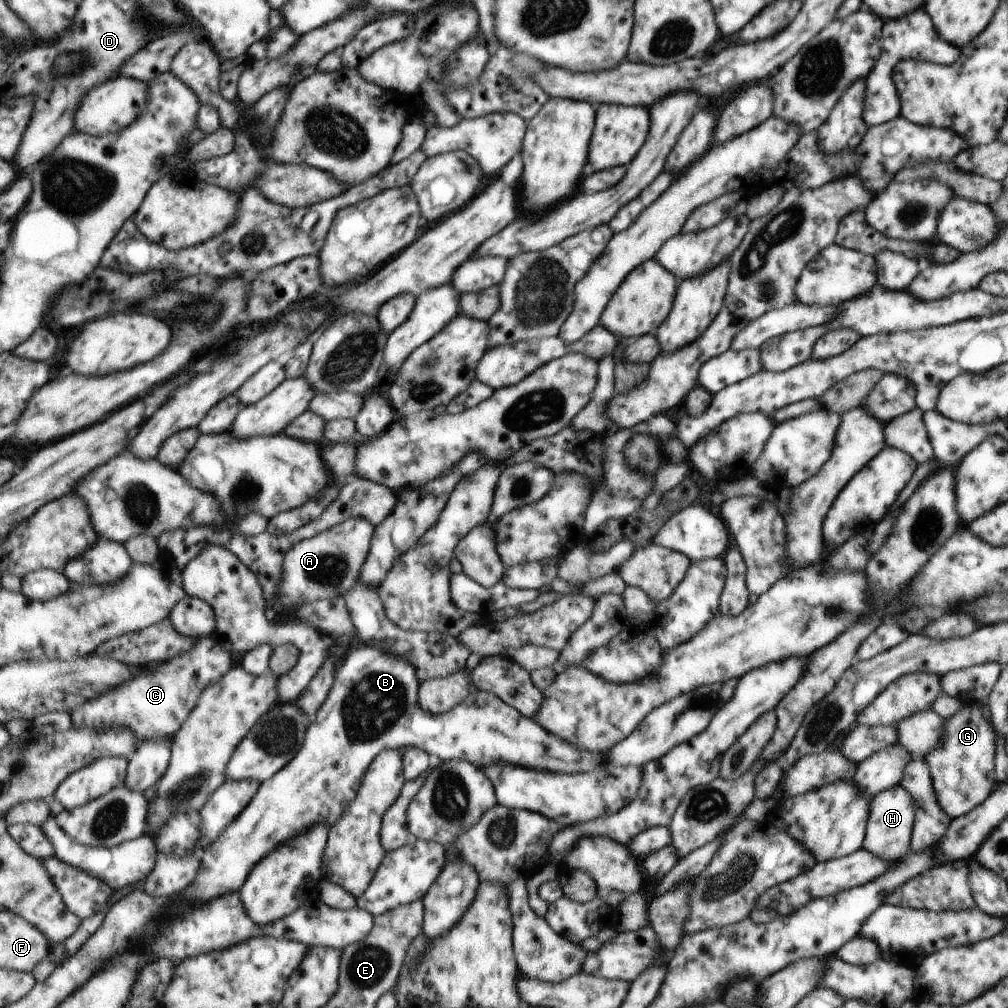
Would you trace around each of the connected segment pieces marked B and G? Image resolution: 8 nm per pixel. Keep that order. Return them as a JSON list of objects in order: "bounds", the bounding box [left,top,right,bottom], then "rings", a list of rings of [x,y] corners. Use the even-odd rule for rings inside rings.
[{"bounds":[182,642,603,905],"rings":[[[361,642],[353,644],[339,662],[335,684],[331,687],[327,700],[317,711],[295,758],[275,776],[262,782],[250,806],[222,832],[221,838],[204,850],[201,854],[201,868],[194,881],[182,890],[182,894],[190,897],[193,905],[199,905],[203,902],[210,903],[227,893],[239,892],[259,860],[269,856],[275,848],[287,844],[320,821],[329,828],[335,826],[346,813],[349,803],[357,796],[369,763],[383,749],[404,750],[407,747],[417,747],[441,761],[467,761],[480,769],[493,763],[505,762],[519,764],[523,768],[574,775],[603,767],[600,766],[603,753],[579,750],[575,745],[563,744],[562,738],[548,733],[533,719],[507,706],[494,694],[479,690],[473,692],[466,696],[462,704],[455,705],[439,717],[424,711],[418,704],[419,686],[417,672],[409,661],[395,657],[394,653],[383,653],[382,649],[375,649],[374,645],[361,646]]]},{"bounds":[923,702,993,819],"rings":[[[965,702],[965,708],[944,722],[942,736],[936,746],[923,757],[933,778],[934,792],[942,811],[951,819],[973,811],[993,792],[993,735],[989,721],[983,716],[982,708],[976,702]]]}]

